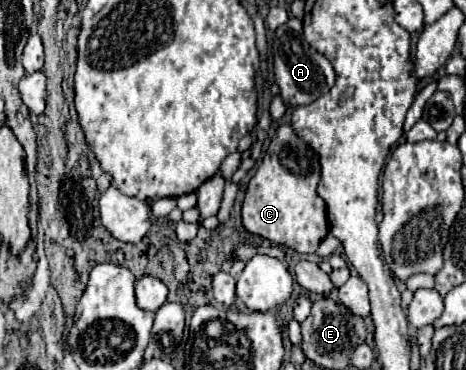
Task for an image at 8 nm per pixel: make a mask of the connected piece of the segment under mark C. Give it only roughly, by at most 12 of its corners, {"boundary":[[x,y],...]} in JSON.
{"boundary":[[275,131],[243,227],[301,255],[329,233],[319,155]]}

